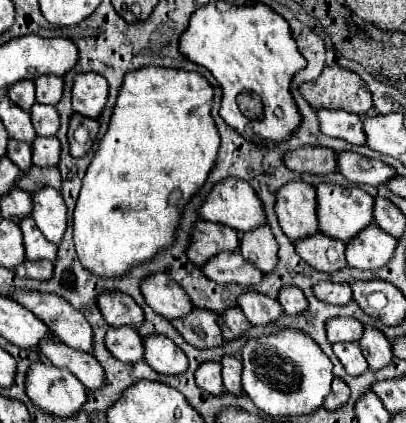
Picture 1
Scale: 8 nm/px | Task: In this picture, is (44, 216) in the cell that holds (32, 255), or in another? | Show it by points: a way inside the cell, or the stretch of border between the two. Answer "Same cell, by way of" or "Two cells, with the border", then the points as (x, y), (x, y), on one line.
Two cells, with the border (31, 216), (35, 220), (37, 227), (41, 230), (41, 233), (45, 235), (46, 240), (51, 241), (51, 243), (58, 244)

